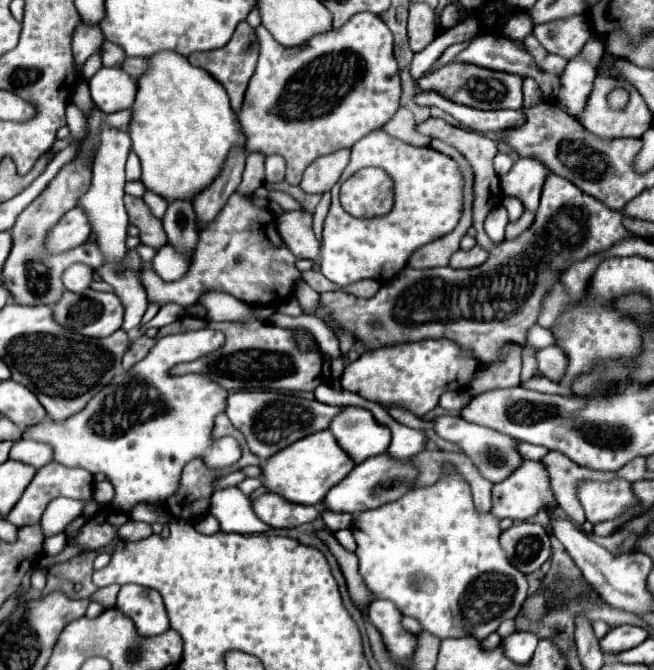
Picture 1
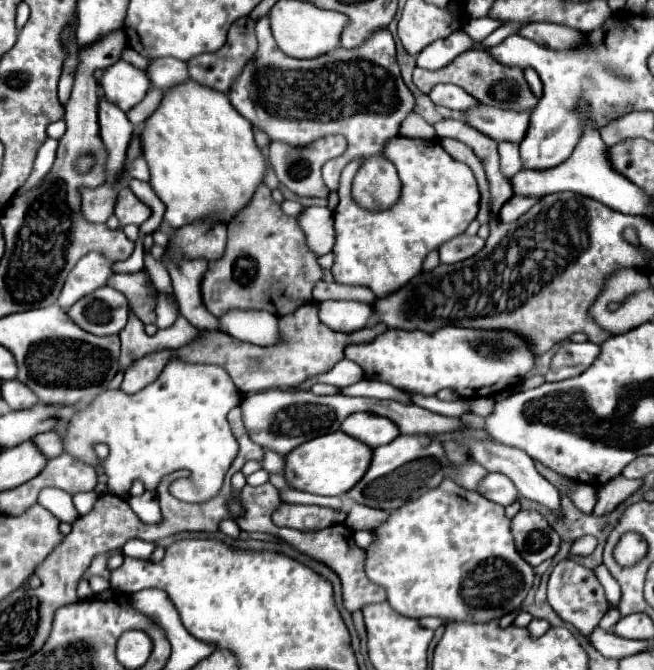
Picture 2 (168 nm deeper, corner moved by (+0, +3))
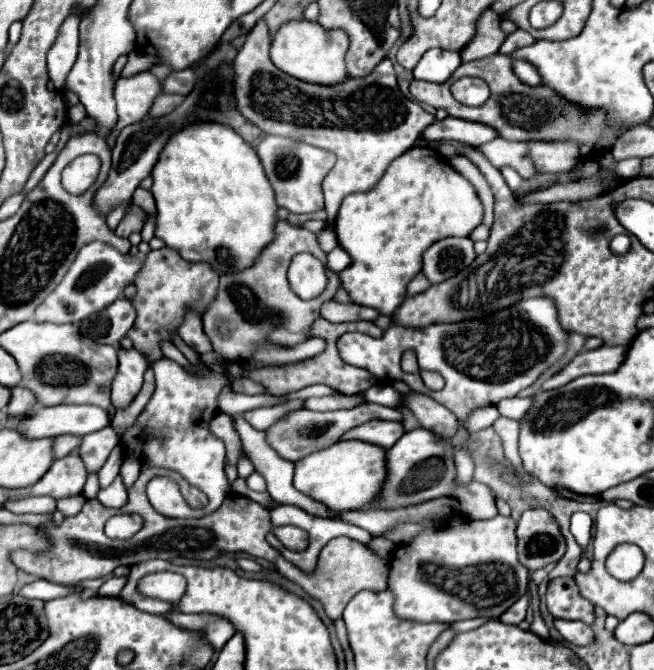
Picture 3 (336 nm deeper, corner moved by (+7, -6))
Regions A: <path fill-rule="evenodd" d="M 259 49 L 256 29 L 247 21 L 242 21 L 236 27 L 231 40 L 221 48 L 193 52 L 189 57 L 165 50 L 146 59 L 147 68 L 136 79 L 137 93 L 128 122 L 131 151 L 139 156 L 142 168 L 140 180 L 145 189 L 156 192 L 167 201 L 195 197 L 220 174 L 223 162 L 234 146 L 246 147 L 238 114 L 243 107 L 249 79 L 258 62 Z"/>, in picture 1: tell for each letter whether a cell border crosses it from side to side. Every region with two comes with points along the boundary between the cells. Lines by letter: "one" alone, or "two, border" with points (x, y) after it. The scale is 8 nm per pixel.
A: two, border (188, 57), (192, 65), (206, 70), (222, 86), (228, 95), (230, 108), (237, 115)

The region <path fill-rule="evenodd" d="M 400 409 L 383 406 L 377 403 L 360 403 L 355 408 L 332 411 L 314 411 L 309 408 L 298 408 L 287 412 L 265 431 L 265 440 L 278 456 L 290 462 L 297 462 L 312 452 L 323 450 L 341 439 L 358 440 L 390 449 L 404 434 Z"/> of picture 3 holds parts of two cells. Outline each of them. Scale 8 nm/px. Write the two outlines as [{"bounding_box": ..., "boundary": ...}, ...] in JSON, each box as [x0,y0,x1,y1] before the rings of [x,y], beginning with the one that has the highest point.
[{"bounding_box":[265,403,404,463],"boundary":[[[360,403],[355,408],[332,411],[314,411],[303,407],[287,412],[277,422],[269,425],[269,428],[265,431],[265,440],[278,453],[280,458],[294,463],[312,452],[332,446],[332,444],[343,439],[343,435],[351,428],[358,427],[358,425],[370,420],[402,423],[404,420],[402,415],[400,409],[377,403]]]},{"bounding_box":[343,420,404,449],"boundary":[[[370,420],[358,427],[351,428],[343,435],[343,439],[358,440],[380,446],[380,448],[390,449],[394,443],[404,434],[404,426],[399,422],[389,422],[386,420]]]}]

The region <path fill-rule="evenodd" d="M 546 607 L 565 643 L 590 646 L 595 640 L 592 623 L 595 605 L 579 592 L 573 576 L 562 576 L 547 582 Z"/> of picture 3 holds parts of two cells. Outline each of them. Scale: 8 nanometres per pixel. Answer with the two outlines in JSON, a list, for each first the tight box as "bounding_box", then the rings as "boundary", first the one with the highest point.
[{"bounding_box":[546,576,596,626],"boundary":[[[562,576],[547,582],[546,607],[552,619],[582,622],[588,626],[596,618],[595,605],[579,592],[573,576]]]},{"bounding_box":[553,619,595,646],"boundary":[[[553,619],[555,627],[560,632],[565,643],[578,646],[590,646],[595,640],[591,626],[582,622]]]}]

